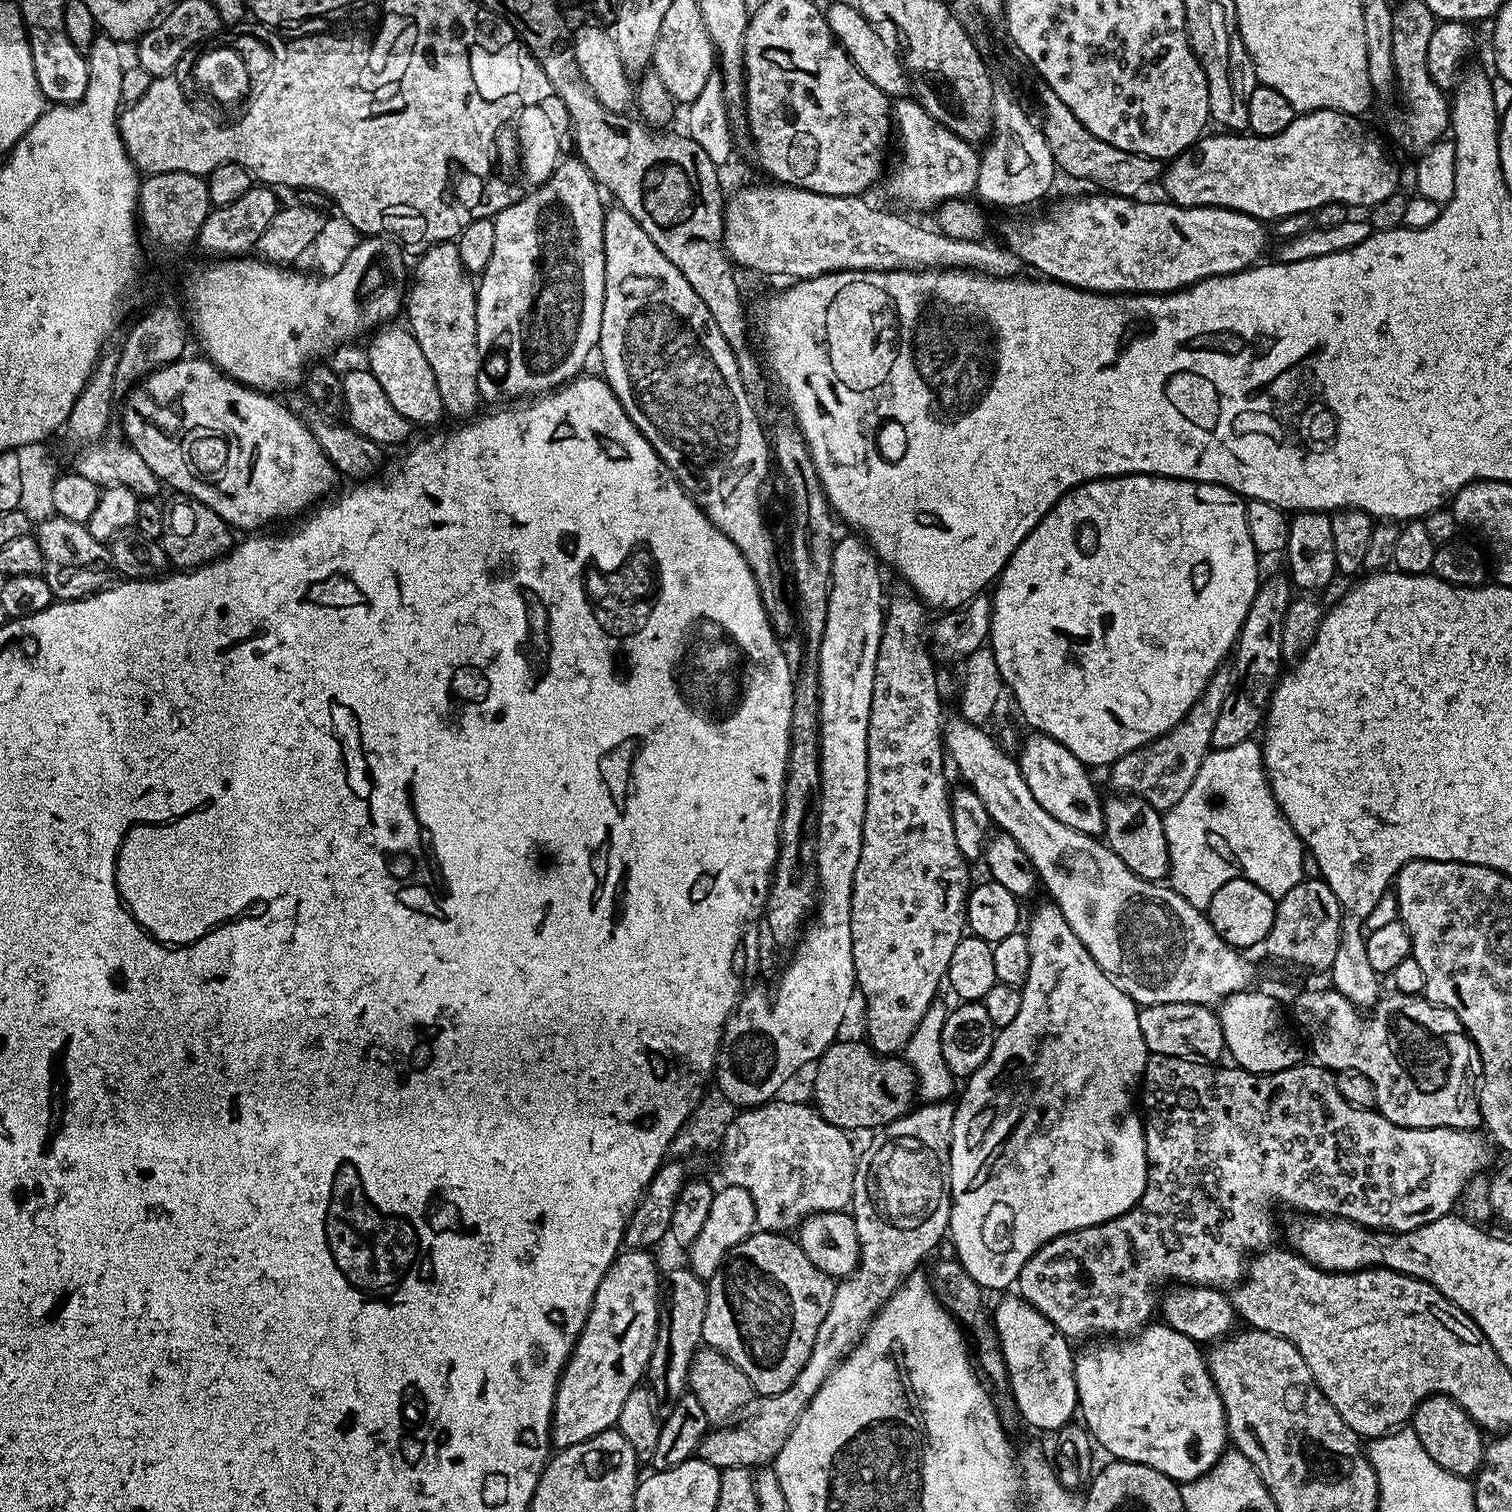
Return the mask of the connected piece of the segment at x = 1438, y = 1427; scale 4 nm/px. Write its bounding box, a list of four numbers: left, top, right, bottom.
[1410,1396,1486,1477]

